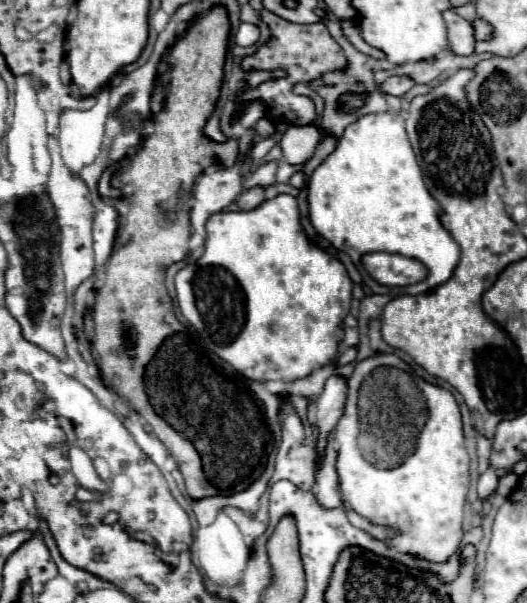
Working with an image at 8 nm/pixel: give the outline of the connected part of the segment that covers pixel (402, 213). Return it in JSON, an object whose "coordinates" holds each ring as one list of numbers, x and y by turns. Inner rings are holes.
{"coordinates":[[373,113,373,115,363,115,355,123,347,125,343,137,339,139,335,151,313,171,309,177,309,219,315,231,325,237,335,249,347,253,359,273,363,275,367,287,371,287,373,293,395,293,397,289,379,285,377,281,369,281,367,271,361,265,361,257,367,253,375,251,385,251,385,253,397,253,403,257,413,257,421,261,427,269,429,275,423,283,411,285,413,293,427,293,441,283,445,283,451,277,451,271,459,263,461,249,457,241,451,237,451,233,443,227,441,223,441,207,437,199,429,193,425,187,417,157,411,149,411,143,405,133,405,121,399,113]]}

